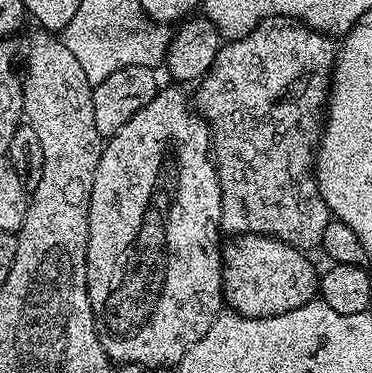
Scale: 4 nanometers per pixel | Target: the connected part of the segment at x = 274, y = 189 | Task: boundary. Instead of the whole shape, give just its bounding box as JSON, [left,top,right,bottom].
[195,16,335,250]

